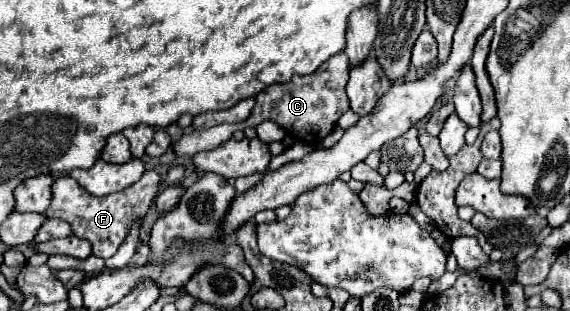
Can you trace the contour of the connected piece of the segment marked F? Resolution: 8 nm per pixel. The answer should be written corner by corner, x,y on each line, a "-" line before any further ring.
145,170
139,182
127,186
121,192
97,198
97,196
89,196
71,176
59,176
53,180
53,186
51,186
53,198
45,214
51,218
63,218
65,222
69,222
73,236
89,240
95,256
111,258
117,252
117,248
123,244
129,232
127,230
129,224
137,216
147,214
153,198
157,196
157,184
159,184
159,174
155,170

